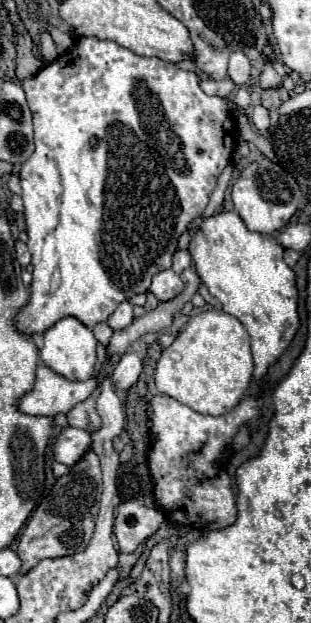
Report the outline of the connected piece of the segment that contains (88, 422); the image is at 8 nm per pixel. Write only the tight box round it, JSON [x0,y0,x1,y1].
[68,390,100,432]

